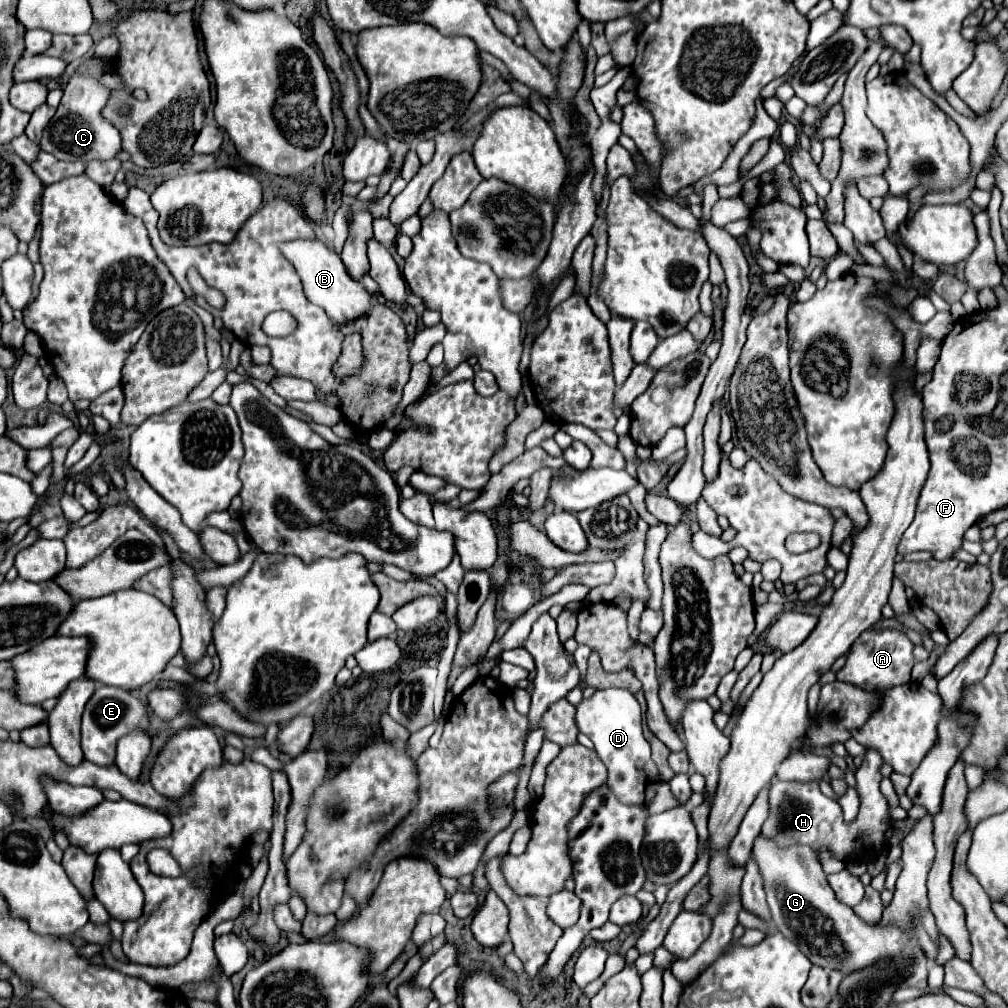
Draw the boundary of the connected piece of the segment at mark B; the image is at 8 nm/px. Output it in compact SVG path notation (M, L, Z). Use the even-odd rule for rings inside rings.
M291 240L291 242L283 242L279 248L283 256L295 266L309 302L321 306L331 320L345 326L349 322L367 318L371 314L373 308L371 294L365 290L361 282L349 276L341 258L331 248L327 248L321 240Z

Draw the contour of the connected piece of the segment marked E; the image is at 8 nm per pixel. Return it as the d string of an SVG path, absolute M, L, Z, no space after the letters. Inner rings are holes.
M99 686L91 700L85 706L83 712L83 724L81 724L81 748L83 756L91 760L93 764L113 764L115 760L115 744L121 736L127 732L143 728L145 732L149 730L149 716L147 716L147 706L141 704L135 696L131 696L123 688L113 688L113 686Z

